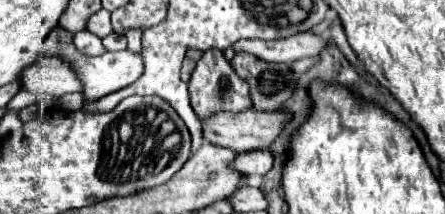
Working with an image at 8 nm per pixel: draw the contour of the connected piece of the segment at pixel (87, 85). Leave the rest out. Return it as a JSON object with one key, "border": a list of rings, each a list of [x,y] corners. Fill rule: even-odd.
{"border":[[[59,24],[49,32],[49,36],[45,38],[43,48],[45,50],[53,50],[53,46],[57,46],[57,38],[61,38],[61,54],[57,54],[59,58],[65,58],[65,62],[71,62],[69,66],[73,66],[77,78],[81,78],[83,84],[83,96],[85,100],[93,102],[99,100],[111,92],[117,92],[125,86],[129,86],[131,82],[135,82],[141,74],[143,74],[143,60],[137,54],[131,54],[129,50],[121,50],[121,52],[105,52],[103,56],[85,56],[85,54],[77,54],[77,48],[73,46],[73,38],[75,34],[65,34],[65,30],[59,28]]]}

